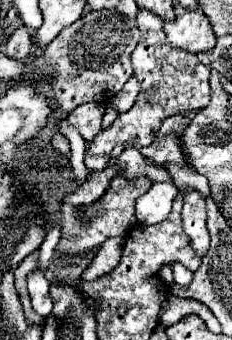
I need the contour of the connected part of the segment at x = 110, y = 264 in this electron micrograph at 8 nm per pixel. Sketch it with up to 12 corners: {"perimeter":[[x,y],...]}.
{"perimeter":[[125,237],[107,239],[81,279],[103,277],[119,263]]}

